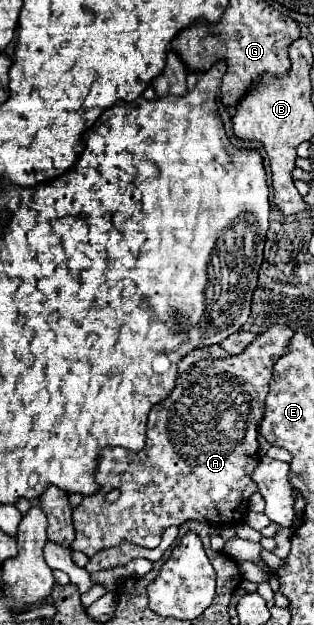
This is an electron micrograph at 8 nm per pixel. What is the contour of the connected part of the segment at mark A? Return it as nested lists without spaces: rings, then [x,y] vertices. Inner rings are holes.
[[[273,326],[259,334],[245,352],[221,360],[201,360],[191,366],[189,372],[179,374],[177,386],[163,402],[151,408],[147,424],[147,446],[141,452],[127,452],[123,448],[101,450],[97,482],[101,490],[93,496],[85,496],[83,502],[73,510],[75,542],[71,550],[79,550],[89,558],[105,548],[113,548],[121,542],[131,542],[143,548],[155,548],[161,542],[161,534],[171,524],[183,524],[187,520],[199,520],[205,524],[231,524],[243,522],[249,506],[251,494],[257,492],[255,482],[251,482],[251,470],[259,462],[257,454],[257,430],[263,414],[263,402],[269,392],[269,380],[277,358],[289,352],[289,342],[293,338],[289,326]],[[119,490],[115,502],[107,502],[105,494]]]

